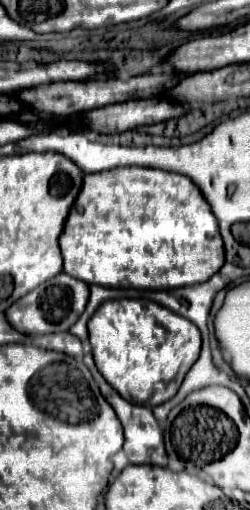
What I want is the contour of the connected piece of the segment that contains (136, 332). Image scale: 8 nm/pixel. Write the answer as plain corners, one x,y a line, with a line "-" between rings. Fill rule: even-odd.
149,299
105,301
89,319
89,343
93,347
95,365
101,375
107,377
109,385
113,385
121,397
129,399
129,403
145,407
157,407
175,397
185,373
189,373
189,365
193,365
193,361
197,361
197,353
201,353
201,333
197,325

